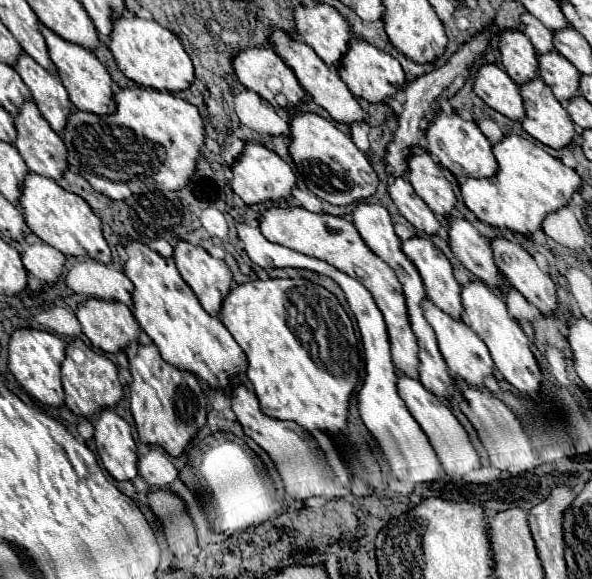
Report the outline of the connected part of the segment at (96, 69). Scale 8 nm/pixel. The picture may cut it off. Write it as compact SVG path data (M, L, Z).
M39 23L39 31L45 37L45 43L47 43L47 49L49 49L49 59L57 67L57 75L59 75L61 83L65 85L71 103L81 111L91 111L91 113L97 113L97 115L105 115L105 113L115 111L113 81L111 81L107 69L97 61L97 57L89 49L75 45L71 41L65 41L57 33L53 33L49 27L45 27L43 23Z

